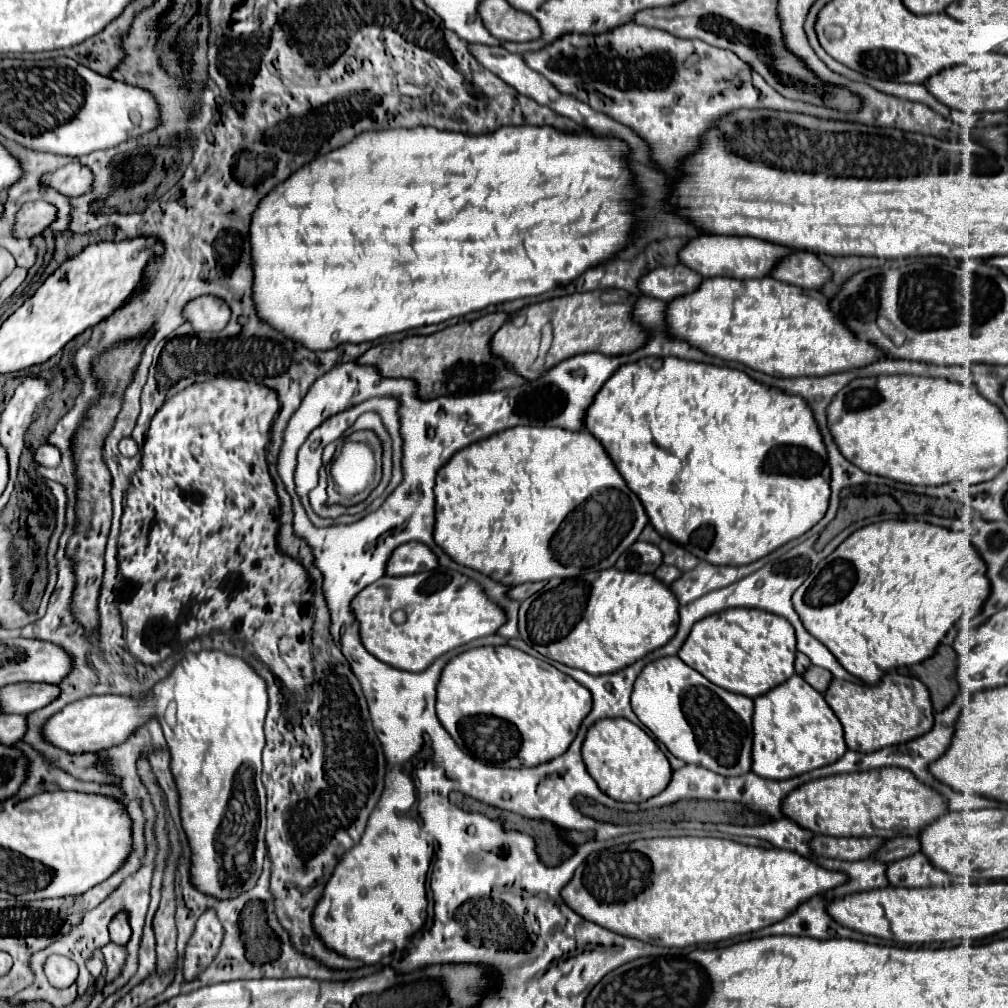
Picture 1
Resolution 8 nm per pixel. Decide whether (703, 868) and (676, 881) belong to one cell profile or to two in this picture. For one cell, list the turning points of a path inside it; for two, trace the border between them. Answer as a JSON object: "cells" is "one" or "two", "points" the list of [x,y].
{"cells":"one","points":[[688,871]]}

